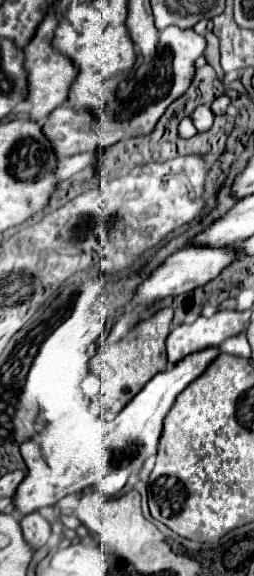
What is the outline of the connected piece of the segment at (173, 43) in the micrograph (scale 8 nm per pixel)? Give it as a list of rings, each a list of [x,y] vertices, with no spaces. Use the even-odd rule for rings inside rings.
[[[169,26],[159,32],[159,46],[151,62],[135,66],[129,76],[121,80],[115,92],[115,100],[103,110],[101,116],[93,116],[93,112],[85,108],[69,108],[69,104],[63,104],[49,114],[47,122],[43,124],[43,132],[53,142],[55,152],[59,156],[97,152],[99,148],[109,148],[135,134],[145,136],[153,132],[165,110],[189,90],[195,76],[195,60],[203,56],[205,48],[205,36],[197,34],[195,30],[181,30],[177,26]]]

